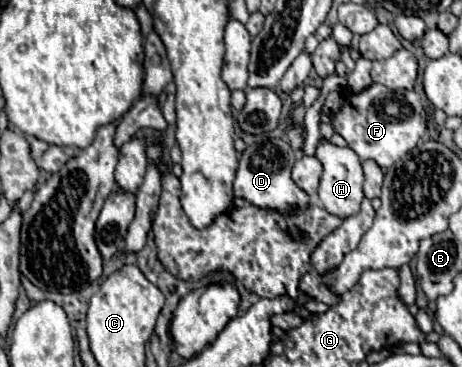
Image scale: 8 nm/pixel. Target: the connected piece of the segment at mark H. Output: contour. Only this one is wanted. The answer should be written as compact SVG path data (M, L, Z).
M320 139L316 157L320 159L320 163L324 167L324 173L320 179L320 189L318 189L318 197L324 205L324 209L342 219L356 215L360 211L360 203L364 199L364 191L362 191L364 175L362 175L362 163L360 163L358 155L354 155L354 151L350 147L338 147L338 145L330 143L328 139Z

